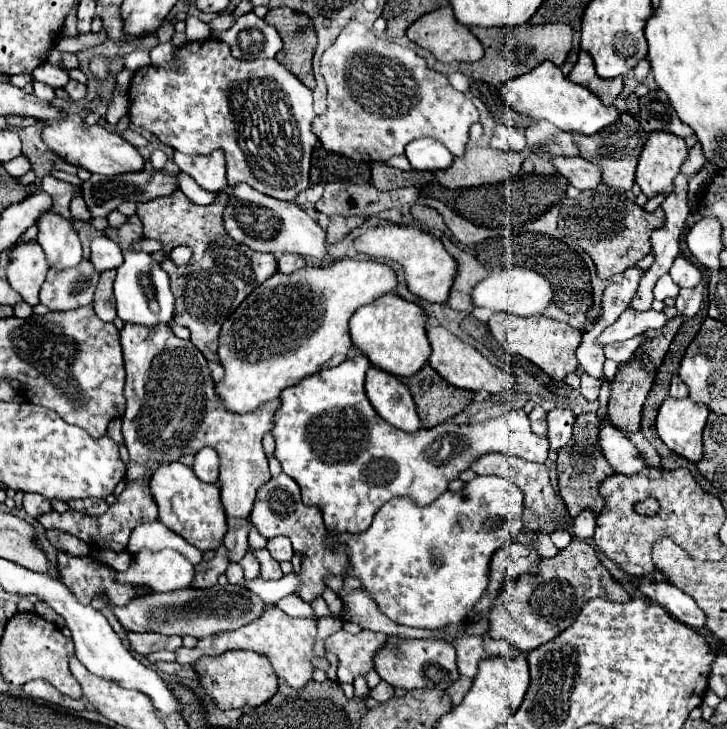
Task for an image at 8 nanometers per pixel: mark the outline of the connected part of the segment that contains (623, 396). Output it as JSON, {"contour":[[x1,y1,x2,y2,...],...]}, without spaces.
{"contour":[[675,317,671,321,665,323,665,327,659,331,659,335,655,339,649,339,645,341,635,353,633,357,619,365,619,373,615,375,613,383,611,383,611,399,609,399,609,419,615,423,615,427,619,427,621,431,625,433,635,433,639,431,641,427,641,413,643,413,643,405,645,405,645,399,647,399,647,393,653,385,653,379,655,379,655,373,657,369,661,367,663,363,663,357,675,337,675,333,679,331,681,327,681,317]]}

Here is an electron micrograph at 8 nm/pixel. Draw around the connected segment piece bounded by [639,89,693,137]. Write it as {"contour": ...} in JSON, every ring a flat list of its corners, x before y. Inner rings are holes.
{"contour":[[653,89,639,97,639,123,645,131,667,131,677,137,693,135,693,131,677,117,661,89]]}

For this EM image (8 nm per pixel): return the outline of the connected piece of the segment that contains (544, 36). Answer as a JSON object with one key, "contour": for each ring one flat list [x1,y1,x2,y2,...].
{"contour":[[547,23,547,25,519,25,519,27,493,27,481,29,473,27,473,35,481,41,485,55,477,63,461,63,461,73,475,81,485,81,489,85,505,85,507,81,531,71,543,61,553,61,557,67,563,65,567,53,571,51,573,31,565,23]]}

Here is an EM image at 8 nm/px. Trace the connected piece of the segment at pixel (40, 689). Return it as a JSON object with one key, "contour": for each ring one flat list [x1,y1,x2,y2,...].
{"contour":[[31,681,23,687,23,691,33,697,33,699,43,699,43,701,49,701,53,705,61,705,65,709,71,709,71,711,85,711,87,707,83,705,81,699,69,699,65,695,61,695,53,685,49,685,47,681]]}

